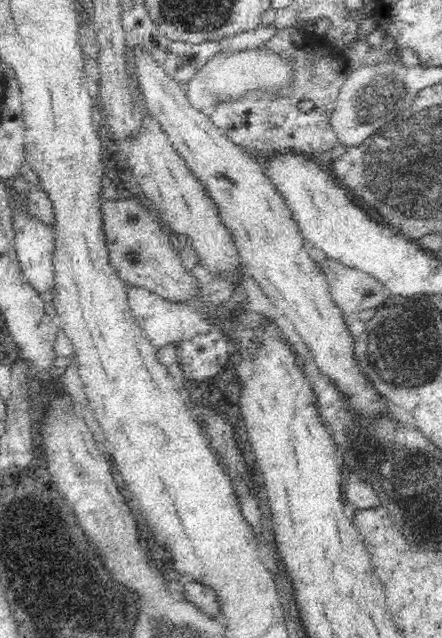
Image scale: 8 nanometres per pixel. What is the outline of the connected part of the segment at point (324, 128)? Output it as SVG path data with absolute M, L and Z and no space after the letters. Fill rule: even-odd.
M296 27L277 29L276 34L261 44L261 48L279 54L281 58L291 61L293 77L289 85L277 93L272 91L245 92L237 99L218 102L214 112L209 115L212 123L226 134L226 137L244 151L252 155L273 156L274 154L295 152L296 154L321 154L337 146L337 135L331 126L331 114L336 107L336 96L340 92L349 72L360 66L380 64L382 62L400 62L396 53L388 53L382 47L368 45L364 40L356 41L345 54L324 53L324 48L308 48L312 40ZM302 99L312 100L314 110L308 113L298 109Z

